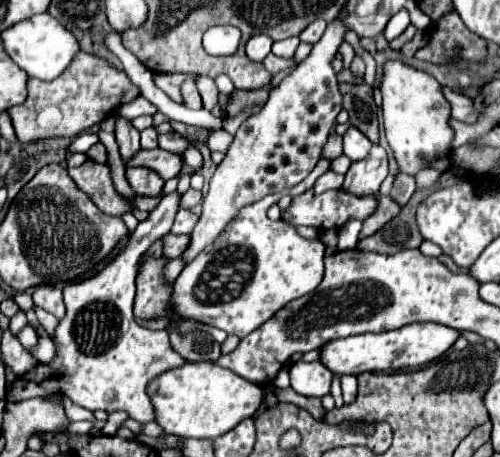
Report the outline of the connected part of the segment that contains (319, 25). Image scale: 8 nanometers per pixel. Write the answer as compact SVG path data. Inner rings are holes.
M316 19L314 23L310 23L310 25L300 33L300 41L306 41L306 43L312 43L312 45L314 45L314 43L322 37L324 29L326 29L326 21Z

